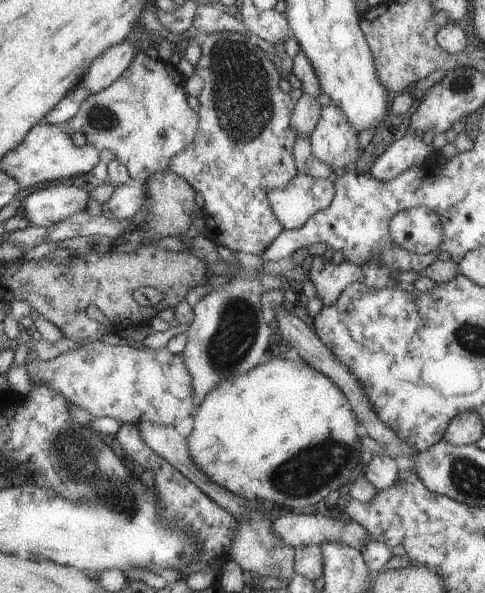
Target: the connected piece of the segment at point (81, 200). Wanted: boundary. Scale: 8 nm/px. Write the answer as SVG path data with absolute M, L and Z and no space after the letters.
M80 184L44 187L24 198L17 215L26 217L32 226L48 227L86 211L90 198Z

